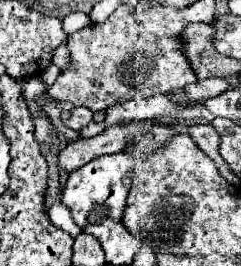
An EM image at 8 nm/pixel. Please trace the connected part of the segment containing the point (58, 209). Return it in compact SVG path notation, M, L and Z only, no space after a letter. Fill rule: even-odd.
M60 178L58 200L56 200L56 202L54 202L54 206L50 208L50 212L48 212L48 218L50 218L50 222L52 222L54 226L58 226L60 230L64 230L64 232L68 232L72 238L76 238L76 236L78 236L82 230L80 230L80 228L74 224L74 220L70 218L70 212L68 212L68 208L60 204L60 192L62 192L64 184L66 184L66 178Z

